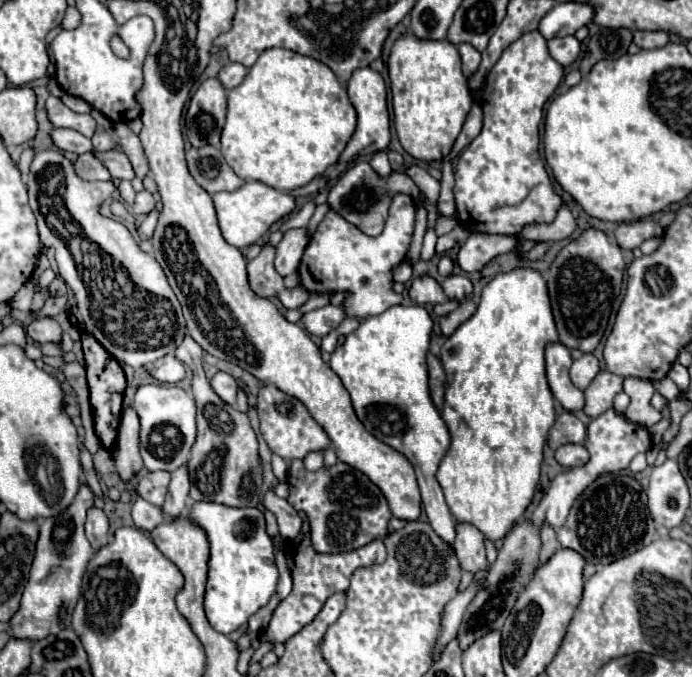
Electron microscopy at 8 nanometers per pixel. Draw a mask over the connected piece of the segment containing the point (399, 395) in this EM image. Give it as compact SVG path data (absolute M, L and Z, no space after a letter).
M394 305L380 315L366 317L360 327L344 337L330 357L332 371L350 393L362 425L382 443L404 453L416 469L424 511L434 531L454 543L454 517L436 481L438 465L450 447L450 435L428 393L426 353L430 347L432 317L420 305Z

